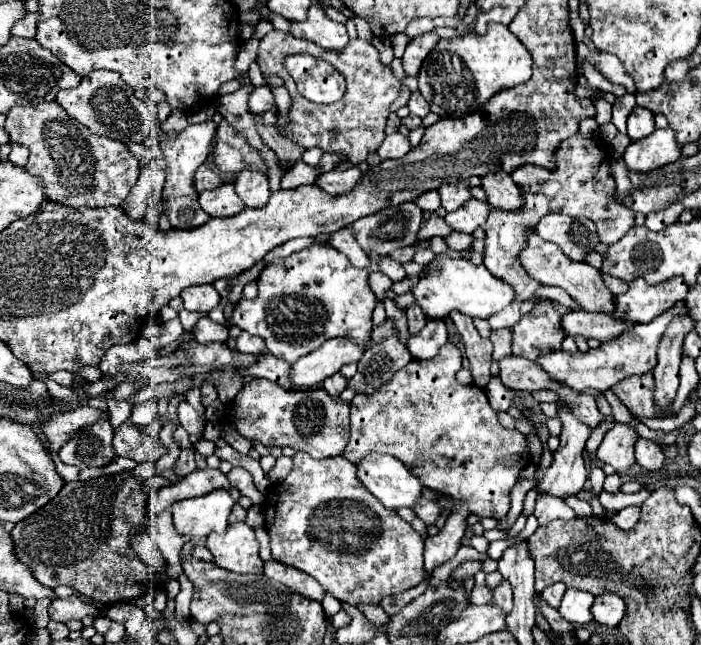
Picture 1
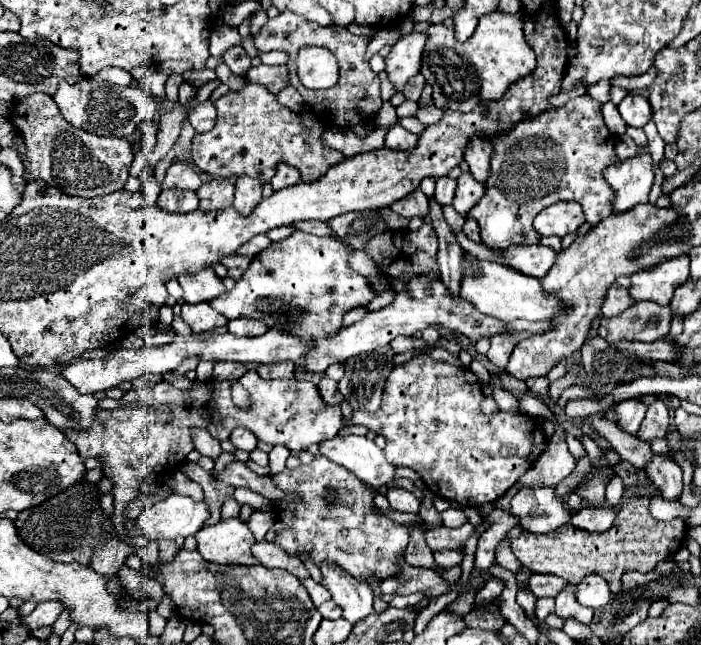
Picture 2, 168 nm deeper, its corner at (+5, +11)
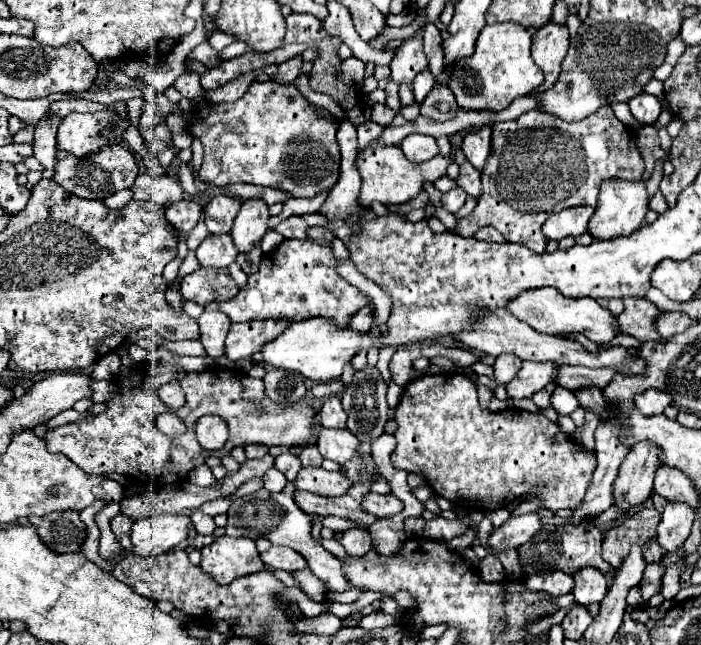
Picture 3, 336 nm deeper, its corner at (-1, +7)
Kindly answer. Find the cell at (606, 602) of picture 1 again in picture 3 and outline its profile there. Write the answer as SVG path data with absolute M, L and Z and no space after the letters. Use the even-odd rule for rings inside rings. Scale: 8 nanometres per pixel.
M582 568L580 572L574 574L572 594L578 604L582 604L582 606L600 604L606 596L606 590L608 590L608 580L600 570Z

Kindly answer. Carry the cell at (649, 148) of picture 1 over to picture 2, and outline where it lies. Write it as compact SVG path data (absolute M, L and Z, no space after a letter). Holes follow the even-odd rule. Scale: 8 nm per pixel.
M640 152L640 156L624 162L616 162L604 170L604 180L614 190L612 212L624 214L636 204L648 202L648 192L654 182L652 156Z

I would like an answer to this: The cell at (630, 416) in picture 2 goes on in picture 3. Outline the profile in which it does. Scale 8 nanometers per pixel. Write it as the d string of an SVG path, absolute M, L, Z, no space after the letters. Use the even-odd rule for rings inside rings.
M646 390L644 394L638 394L634 398L636 408L644 414L644 416L658 416L662 414L670 404L670 396L666 392L658 392L658 390Z

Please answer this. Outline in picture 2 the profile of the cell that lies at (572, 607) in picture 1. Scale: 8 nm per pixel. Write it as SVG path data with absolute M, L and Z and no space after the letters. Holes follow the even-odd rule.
M568 584L558 596L556 596L556 614L566 620L566 618L574 618L582 624L590 624L594 610L592 608L584 608L582 604L578 604L574 600L574 592L572 592L572 584Z

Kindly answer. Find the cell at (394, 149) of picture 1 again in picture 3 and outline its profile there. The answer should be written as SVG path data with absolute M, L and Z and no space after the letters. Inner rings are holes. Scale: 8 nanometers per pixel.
M410 134L400 142L400 148L404 152L404 156L410 162L426 162L430 158L434 158L438 154L438 146L436 140L432 136L426 134Z

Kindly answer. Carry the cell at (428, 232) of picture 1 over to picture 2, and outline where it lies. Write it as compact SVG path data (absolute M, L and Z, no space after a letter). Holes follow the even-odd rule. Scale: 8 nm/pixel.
M416 190L412 192L408 198L398 200L396 204L390 206L396 214L404 216L404 218L412 218L412 216L428 216L428 198Z

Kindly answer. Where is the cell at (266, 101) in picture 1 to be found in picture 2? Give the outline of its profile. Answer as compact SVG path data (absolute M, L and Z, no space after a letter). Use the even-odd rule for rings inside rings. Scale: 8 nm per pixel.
M260 64L258 68L250 68L246 78L250 82L264 84L266 88L270 88L270 92L276 92L276 94L282 88L290 86L290 72L288 72L286 64L282 64L282 66L264 66L264 64Z

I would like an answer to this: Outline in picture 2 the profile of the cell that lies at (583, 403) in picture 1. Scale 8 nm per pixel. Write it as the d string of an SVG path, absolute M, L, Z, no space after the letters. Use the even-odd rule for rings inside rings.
M602 414L592 416L592 426L602 434L602 438L616 448L616 452L622 456L622 460L628 460L634 468L646 470L648 462L652 460L652 448L646 444L640 444L636 436L630 436L628 432L622 432L616 424L608 424Z

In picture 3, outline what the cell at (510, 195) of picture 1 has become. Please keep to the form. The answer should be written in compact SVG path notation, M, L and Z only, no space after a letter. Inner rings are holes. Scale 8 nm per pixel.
M482 126L478 132L466 129L466 136L462 140L462 152L466 154L468 162L476 168L482 170L488 156L490 156L490 126Z

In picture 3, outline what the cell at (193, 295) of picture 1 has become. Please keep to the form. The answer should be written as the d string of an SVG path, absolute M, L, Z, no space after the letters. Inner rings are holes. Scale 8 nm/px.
M198 268L182 278L180 292L184 300L208 306L214 300L230 300L238 294L238 286L226 268Z

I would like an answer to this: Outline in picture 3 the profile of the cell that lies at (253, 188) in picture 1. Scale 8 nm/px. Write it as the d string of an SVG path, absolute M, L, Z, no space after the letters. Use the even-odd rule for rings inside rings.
M246 198L232 226L232 238L238 252L248 252L254 242L262 240L266 234L268 220L268 204L260 198Z

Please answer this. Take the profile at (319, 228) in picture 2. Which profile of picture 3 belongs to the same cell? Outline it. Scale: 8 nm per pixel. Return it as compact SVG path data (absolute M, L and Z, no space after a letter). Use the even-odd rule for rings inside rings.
M290 216L288 220L280 222L274 230L280 232L284 238L300 238L300 240L310 238L308 236L308 224L302 216Z

